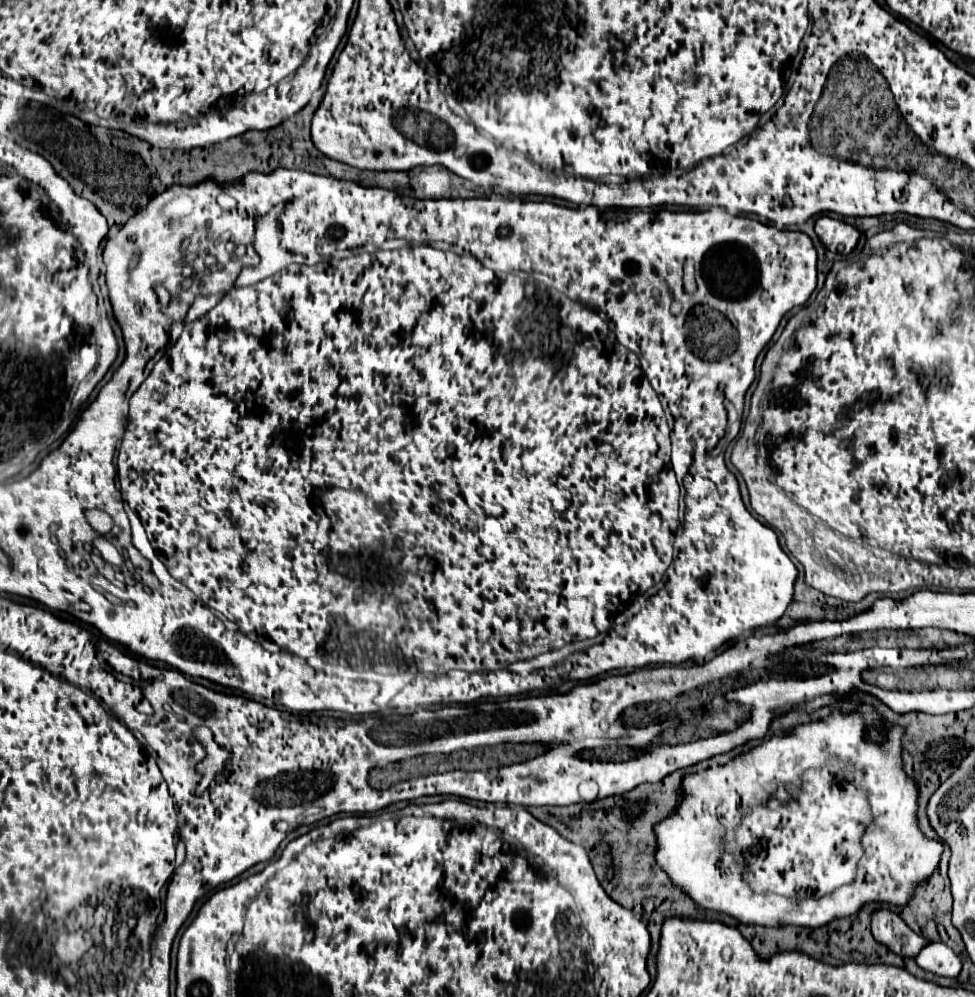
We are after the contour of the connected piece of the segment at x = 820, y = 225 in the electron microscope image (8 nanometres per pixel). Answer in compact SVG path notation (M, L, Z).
M829 216L817 218L815 234L825 244L825 248L829 248L831 252L843 252L843 254L849 254L857 246L861 236L861 232L851 224Z

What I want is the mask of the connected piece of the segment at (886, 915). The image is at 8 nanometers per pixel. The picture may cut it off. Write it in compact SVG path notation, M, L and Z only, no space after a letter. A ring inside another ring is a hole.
M877 910L871 914L873 938L887 946L891 952L907 958L915 958L928 940L911 932L905 922L891 910Z

